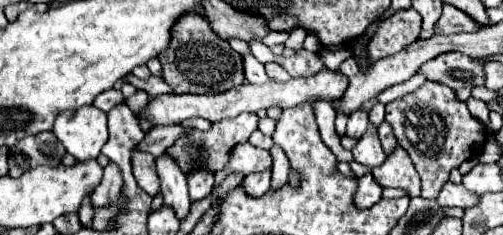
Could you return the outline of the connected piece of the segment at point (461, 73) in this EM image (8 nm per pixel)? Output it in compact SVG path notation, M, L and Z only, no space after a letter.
M444 53L434 57L434 61L426 61L422 69L418 69L428 81L436 81L452 87L452 79L460 81L464 87L482 87L482 65L476 65L464 53Z

